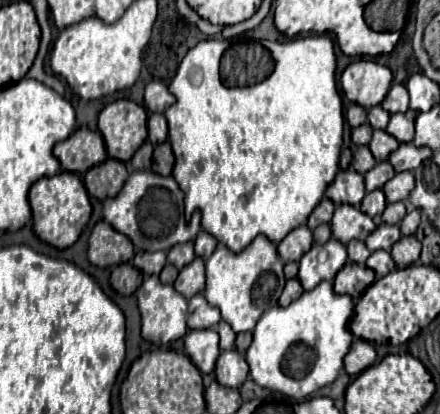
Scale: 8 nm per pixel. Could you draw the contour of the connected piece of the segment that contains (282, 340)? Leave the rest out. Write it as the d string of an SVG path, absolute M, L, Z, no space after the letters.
M332 282L318 284L286 308L274 306L258 320L254 340L246 352L250 376L256 384L282 392L290 398L304 398L326 384L332 384L342 370L342 360L352 344L348 320L354 302L332 290Z

